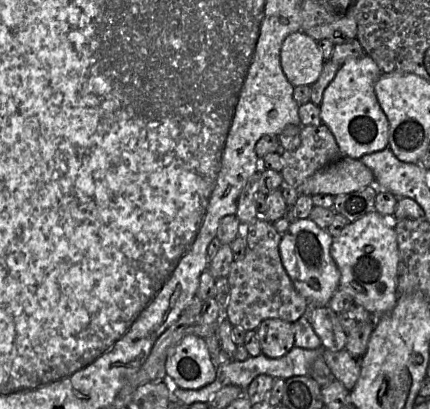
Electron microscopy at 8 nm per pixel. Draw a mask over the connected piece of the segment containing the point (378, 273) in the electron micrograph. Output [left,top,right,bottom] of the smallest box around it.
[330,210,399,320]

